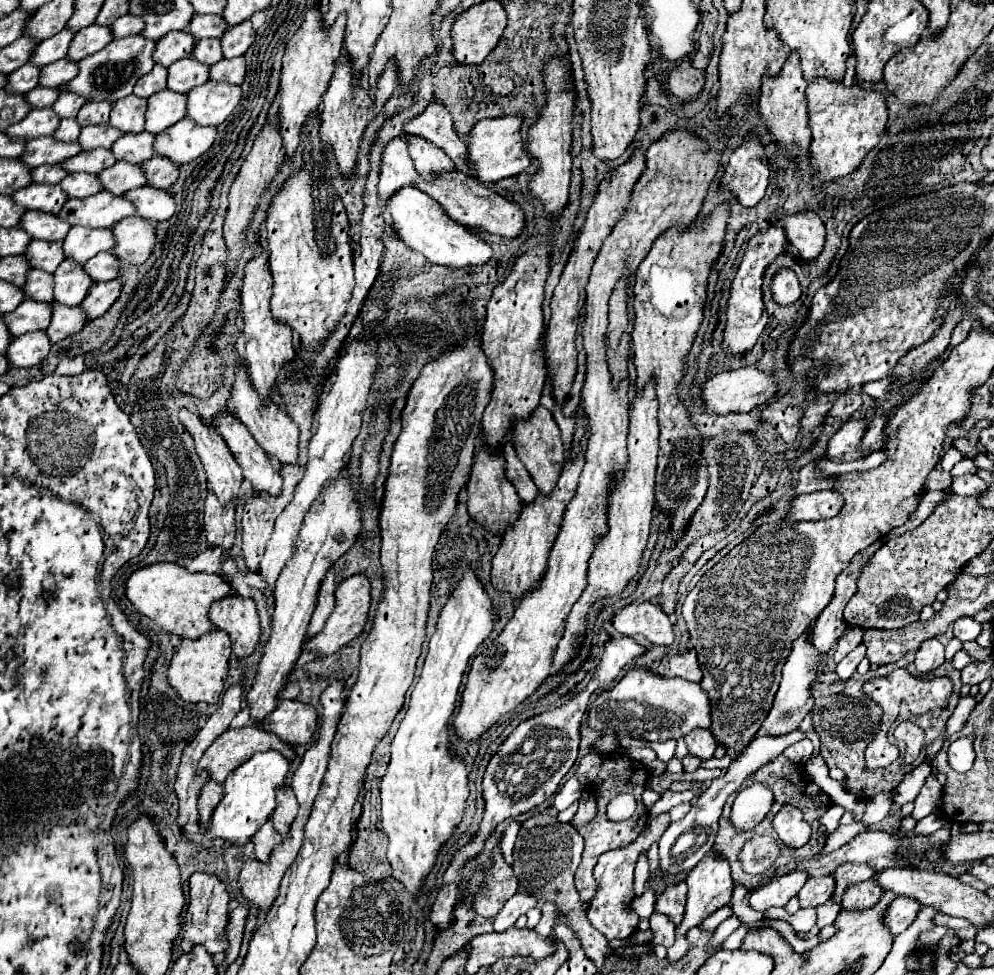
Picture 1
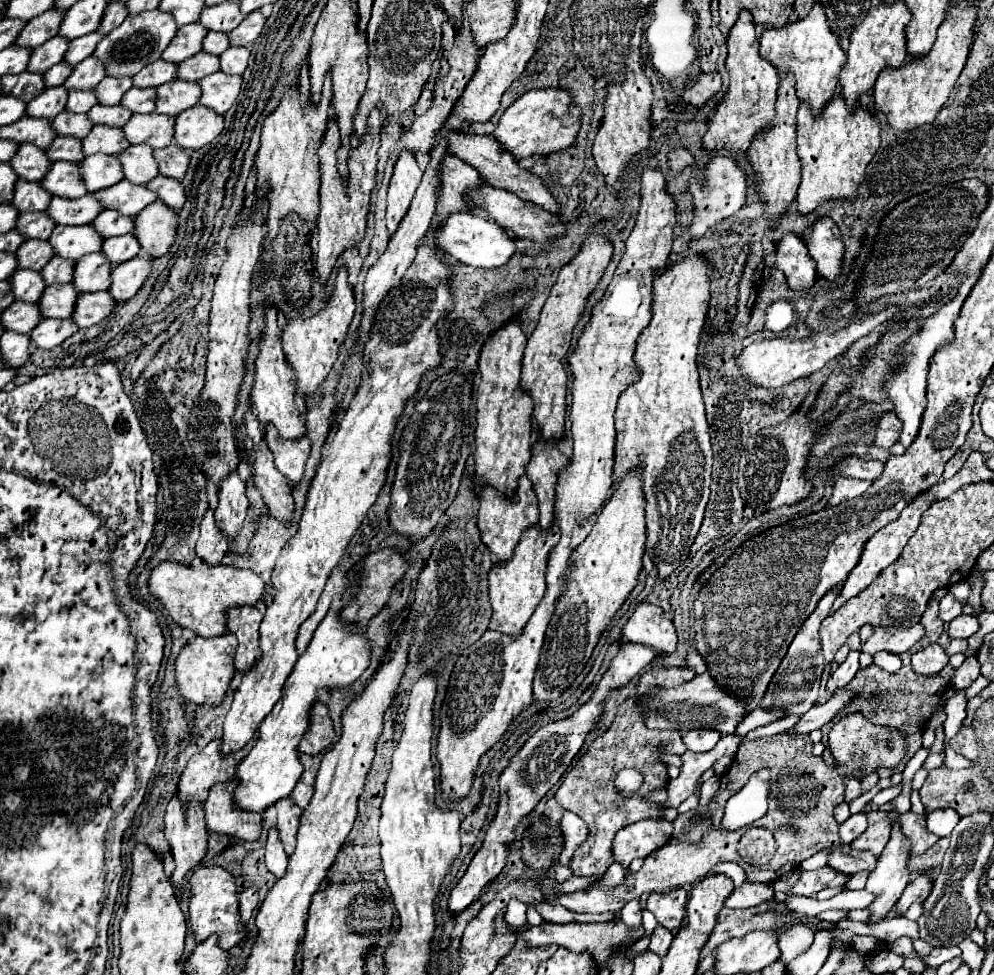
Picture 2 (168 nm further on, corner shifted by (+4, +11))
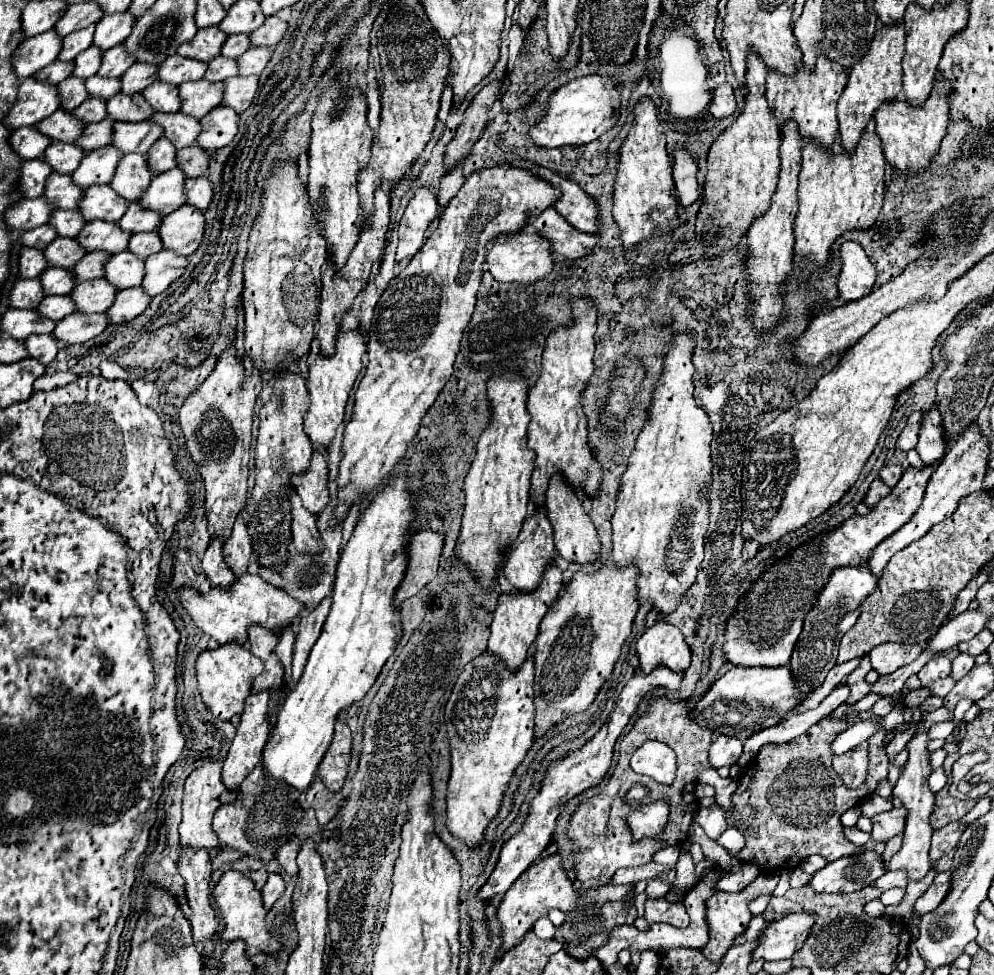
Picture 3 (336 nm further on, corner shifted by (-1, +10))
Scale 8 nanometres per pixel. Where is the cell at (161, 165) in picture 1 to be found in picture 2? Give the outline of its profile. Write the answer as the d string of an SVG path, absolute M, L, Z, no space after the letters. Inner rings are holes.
M169 145L165 149L153 151L153 155L159 165L161 175L173 177L173 179L181 179L185 175L187 165L189 165L189 151L177 147L177 145Z

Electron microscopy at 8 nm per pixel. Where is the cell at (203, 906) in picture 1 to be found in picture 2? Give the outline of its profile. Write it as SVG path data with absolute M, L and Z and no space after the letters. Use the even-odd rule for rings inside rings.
M201 865L189 877L189 887L191 887L191 895L189 895L189 923L191 923L191 929L195 933L195 941L197 943L201 943L209 935L217 933L219 935L219 945L223 949L231 949L241 939L245 939L247 931L245 931L245 925L241 923L241 917L239 917L237 887L235 887L235 879L231 877L229 871L225 871L223 867L217 867L217 865L213 865L213 867Z

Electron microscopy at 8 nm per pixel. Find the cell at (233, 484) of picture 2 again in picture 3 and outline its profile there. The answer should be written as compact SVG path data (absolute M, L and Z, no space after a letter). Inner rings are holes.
M244 512L236 518L232 536L224 542L224 562L228 564L228 568L240 576L248 570L250 566L250 538L248 538L248 530L246 530L246 520L244 520Z

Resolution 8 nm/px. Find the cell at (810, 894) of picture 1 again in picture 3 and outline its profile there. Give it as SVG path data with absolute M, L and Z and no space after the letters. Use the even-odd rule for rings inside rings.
M868 846L866 854L856 854L854 858L840 858L818 870L812 876L810 886L816 892L848 894L872 884L884 872L886 866L882 862L882 856L876 854L872 846Z

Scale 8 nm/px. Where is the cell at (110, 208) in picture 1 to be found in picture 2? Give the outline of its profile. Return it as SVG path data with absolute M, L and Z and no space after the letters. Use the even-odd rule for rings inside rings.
M119 181L109 189L101 189L101 193L95 193L95 197L101 201L101 205L105 205L105 209L117 209L119 213L131 217L157 199L153 191L145 189L143 185L133 185L129 181Z

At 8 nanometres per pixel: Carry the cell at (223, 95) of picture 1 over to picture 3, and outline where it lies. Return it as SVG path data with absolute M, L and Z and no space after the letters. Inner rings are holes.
M234 76L224 80L226 92L224 92L224 106L234 108L238 114L242 114L254 100L258 92L258 82L260 76Z

